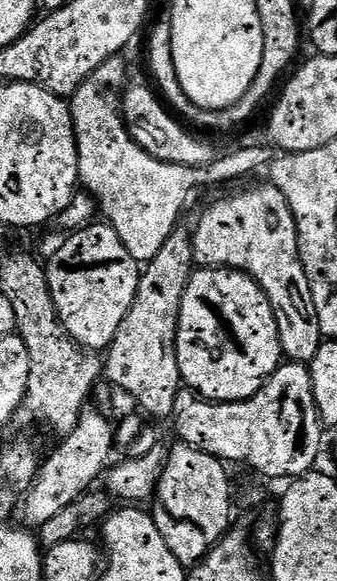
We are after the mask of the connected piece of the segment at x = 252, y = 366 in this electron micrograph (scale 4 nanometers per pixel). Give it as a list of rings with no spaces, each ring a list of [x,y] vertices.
[[[201,267],[189,277],[181,296],[177,328],[177,362],[182,382],[208,402],[251,399],[283,364],[281,327],[273,304],[254,277],[239,269]]]

